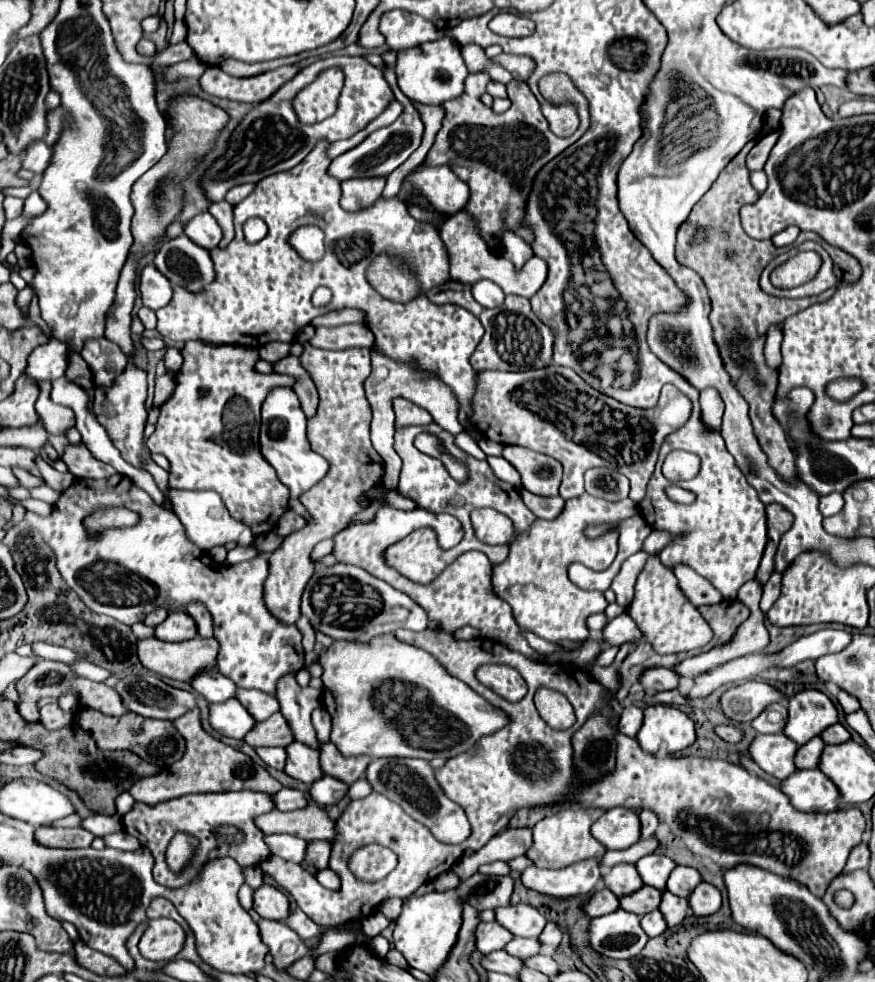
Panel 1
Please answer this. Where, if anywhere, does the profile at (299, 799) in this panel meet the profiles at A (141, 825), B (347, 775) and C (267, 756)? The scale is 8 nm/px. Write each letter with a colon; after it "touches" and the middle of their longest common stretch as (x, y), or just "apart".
A: touches (274, 802)
B: apart
C: apart

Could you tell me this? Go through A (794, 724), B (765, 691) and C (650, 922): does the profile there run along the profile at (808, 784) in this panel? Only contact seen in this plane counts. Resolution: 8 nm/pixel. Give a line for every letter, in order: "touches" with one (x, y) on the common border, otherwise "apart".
A: apart
B: apart
C: apart

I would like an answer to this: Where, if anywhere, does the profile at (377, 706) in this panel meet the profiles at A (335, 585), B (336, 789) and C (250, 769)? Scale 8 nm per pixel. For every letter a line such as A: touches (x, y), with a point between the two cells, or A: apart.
A: touches (363, 642)
B: apart
C: apart

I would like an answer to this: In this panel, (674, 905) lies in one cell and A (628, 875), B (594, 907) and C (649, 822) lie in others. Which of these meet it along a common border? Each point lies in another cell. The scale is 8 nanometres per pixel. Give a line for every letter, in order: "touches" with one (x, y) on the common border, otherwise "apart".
A: apart
B: apart
C: apart

